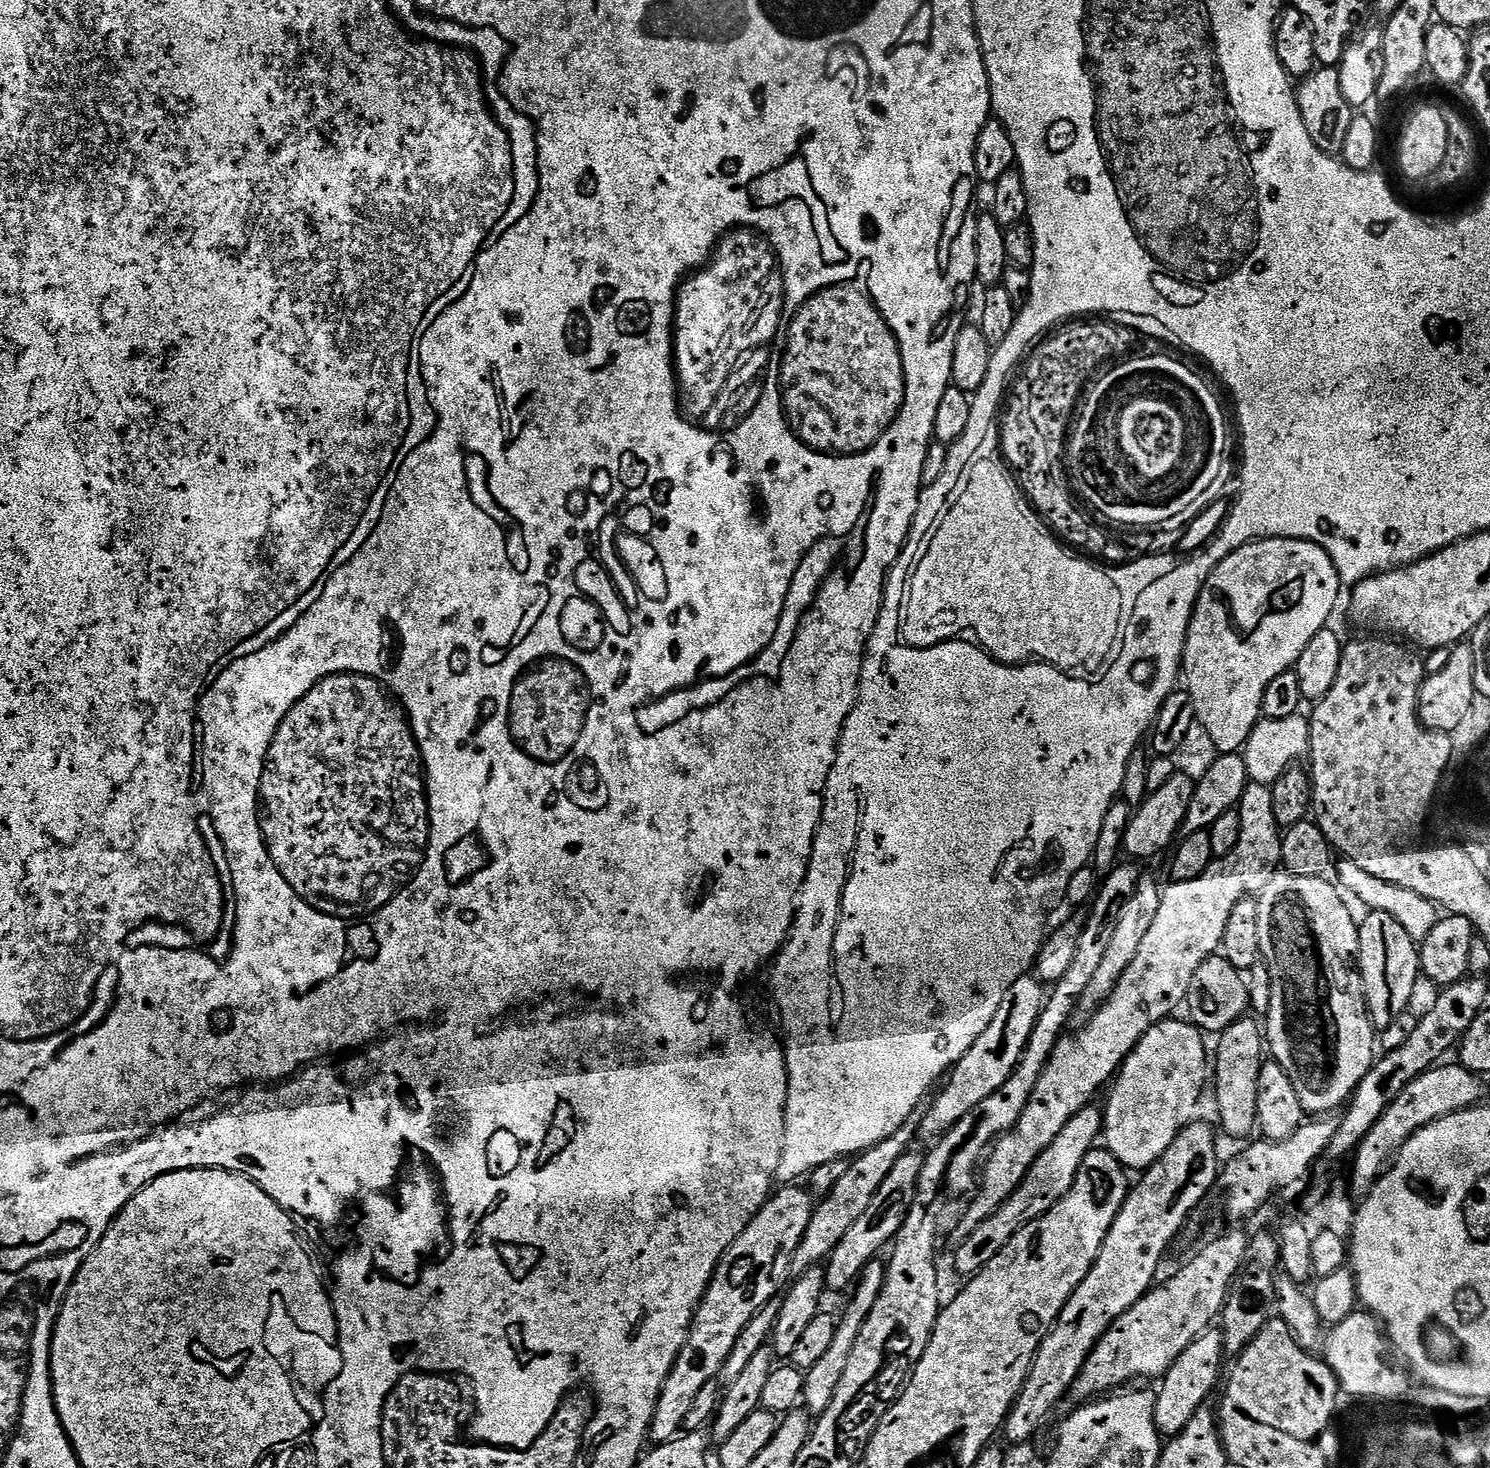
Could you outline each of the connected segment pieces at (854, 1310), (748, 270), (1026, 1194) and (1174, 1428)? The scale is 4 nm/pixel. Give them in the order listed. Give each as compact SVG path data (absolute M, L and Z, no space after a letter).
M873 1262L861 1273L861 1277L854 1290L856 1292L844 1314L842 1313L839 1319L832 1346L830 1346L826 1354L807 1371L803 1401L805 1407L808 1406L812 1411L816 1412L815 1414L827 1412L831 1403L833 1403L835 1392L837 1392L842 1376L844 1376L844 1372L846 1372L846 1368L848 1368L850 1354L859 1336L859 1332L861 1332L863 1324L867 1321L869 1314L871 1314L871 1310L873 1310L877 1298L880 1296L881 1290L884 1287L886 1270L882 1264L881 1266L879 1264L878 1262Z
M733 230L720 241L710 263L689 275L680 285L674 321L674 363L678 388L686 412L709 432L726 433L756 409L764 386L744 386L744 376L764 376L774 345L782 332L784 315L784 273L775 248L765 237L751 230Z
M1096 1106L1084 1108L1074 1114L1070 1122L1066 1122L1062 1134L1058 1134L1058 1138L1054 1138L1054 1142L1050 1142L1048 1149L1034 1162L1034 1166L1014 1190L1012 1197L963 1239L961 1244L964 1245L956 1252L956 1268L964 1278L975 1276L987 1264L992 1263L1027 1224L1046 1215L1071 1190L1086 1154L1097 1147L1104 1127L1105 1113L1100 1108L1096 1109Z
M1209 1330L1199 1336L1173 1364L1166 1376L1164 1385L1158 1388L1156 1398L1156 1427L1165 1437L1180 1435L1184 1427L1194 1418L1200 1408L1205 1407L1208 1395L1216 1388L1220 1380L1220 1367L1224 1364L1226 1349L1224 1338L1219 1331Z

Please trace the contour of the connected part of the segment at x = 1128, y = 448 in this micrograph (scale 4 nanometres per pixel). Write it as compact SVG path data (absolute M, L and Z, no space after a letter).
M1164 398L1131 400L1122 408L1118 416L1118 419L1120 418L1118 439L1122 450L1127 455L1129 462L1136 467L1136 471L1146 480L1162 480L1164 477L1170 476L1177 471L1185 459L1186 449L1190 444L1189 425L1186 423L1186 420L1184 424L1184 418L1179 410L1174 405L1167 404L1166 401L1168 400Z

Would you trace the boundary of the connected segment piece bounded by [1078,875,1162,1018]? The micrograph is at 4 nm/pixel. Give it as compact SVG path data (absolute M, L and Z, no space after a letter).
M1145 875L1137 886L1136 893L1121 912L1120 919L1115 921L1110 946L1106 946L1106 958L1102 958L1094 978L1090 978L1090 984L1081 994L1078 1012L1084 1015L1084 1018L1091 1018L1106 1003L1130 964L1134 962L1134 958L1138 958L1142 941L1146 938L1146 934L1150 934L1150 926L1154 926L1154 918L1158 918L1161 895L1161 885L1156 885L1154 877Z

